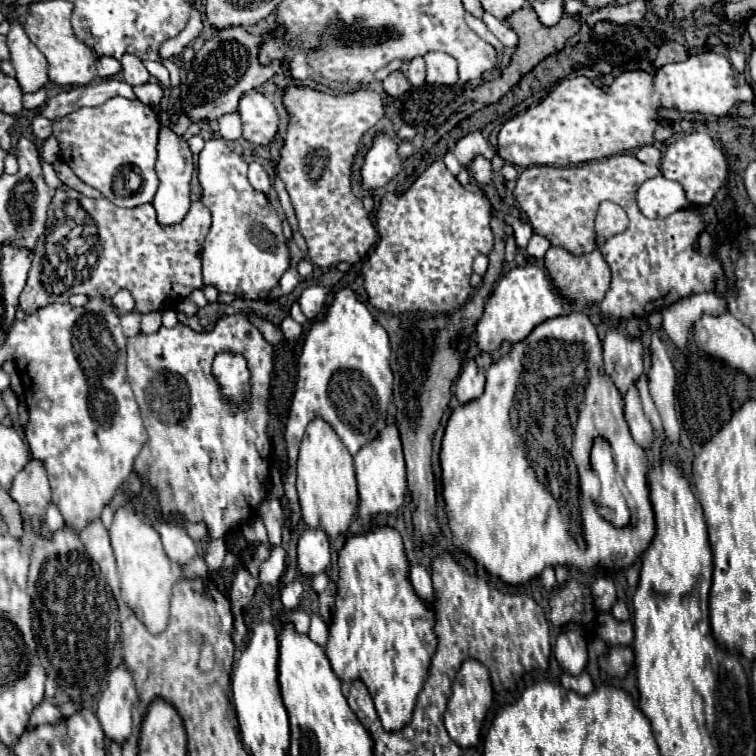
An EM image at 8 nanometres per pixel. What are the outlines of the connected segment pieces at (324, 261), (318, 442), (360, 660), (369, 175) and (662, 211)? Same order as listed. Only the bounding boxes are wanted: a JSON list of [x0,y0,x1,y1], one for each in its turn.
[[277,86,383,268],[297,418,359,536],[325,526,437,732],[361,134,405,190],[637,176,689,218]]

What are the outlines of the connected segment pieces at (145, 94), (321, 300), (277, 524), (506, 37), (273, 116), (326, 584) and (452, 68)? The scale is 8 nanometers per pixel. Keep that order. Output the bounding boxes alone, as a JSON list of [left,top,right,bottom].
[[133,82,163,106],[298,285,327,320],[259,500,283,546],[483,14,517,48],[239,92,279,146],[311,572,333,594],[425,52,459,86]]

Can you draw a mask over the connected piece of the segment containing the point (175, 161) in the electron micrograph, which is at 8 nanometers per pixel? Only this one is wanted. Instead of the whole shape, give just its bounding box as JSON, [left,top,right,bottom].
[153,124,193,224]

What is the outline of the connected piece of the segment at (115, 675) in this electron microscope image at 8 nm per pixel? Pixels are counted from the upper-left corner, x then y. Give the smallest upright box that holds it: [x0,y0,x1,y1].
[97,666,137,744]

